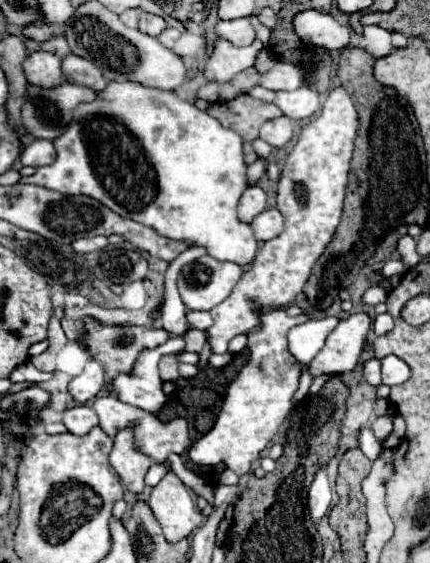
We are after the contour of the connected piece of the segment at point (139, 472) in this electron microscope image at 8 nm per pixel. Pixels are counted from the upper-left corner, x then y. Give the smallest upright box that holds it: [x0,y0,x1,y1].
[110,430,152,494]

